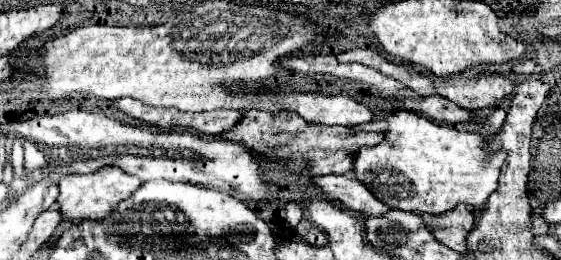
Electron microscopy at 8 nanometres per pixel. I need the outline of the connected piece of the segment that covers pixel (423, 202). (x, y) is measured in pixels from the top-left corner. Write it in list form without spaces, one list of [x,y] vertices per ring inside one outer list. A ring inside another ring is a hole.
[[[392,109],[384,115],[384,141],[374,147],[362,147],[354,153],[352,173],[372,195],[392,209],[440,215],[464,203],[482,209],[496,189],[500,167],[506,159],[502,149],[486,151],[486,139],[478,133],[442,127],[426,117],[406,109]],[[484,159],[490,159],[484,163]]]

